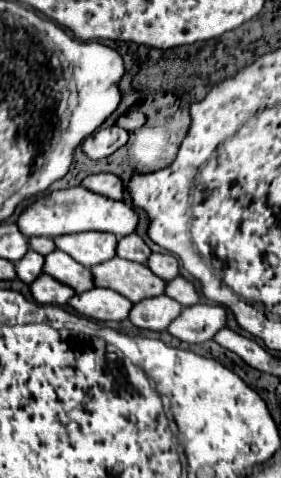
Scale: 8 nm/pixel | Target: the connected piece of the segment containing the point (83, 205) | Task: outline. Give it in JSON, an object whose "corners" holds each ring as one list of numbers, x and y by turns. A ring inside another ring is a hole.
{"corners":[[84,186,56,190,56,192,48,194,46,198,40,198,34,204,30,204,24,210,24,214,20,214,20,218,18,218,20,232,30,230,30,232,24,232,26,238,34,238,34,236,56,238,62,234,76,234,76,232,86,232,86,230,102,230,102,232,116,234,118,238,124,238,124,236,136,232,138,222,140,222,138,212,132,206,128,206,126,202,110,200]]}

